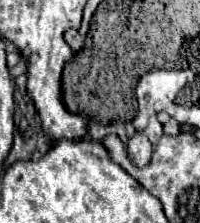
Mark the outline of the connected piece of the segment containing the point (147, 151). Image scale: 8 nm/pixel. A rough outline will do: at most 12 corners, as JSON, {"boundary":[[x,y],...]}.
{"boundary":[[144,133],[128,141],[128,155],[136,167],[150,163],[152,145]]}

